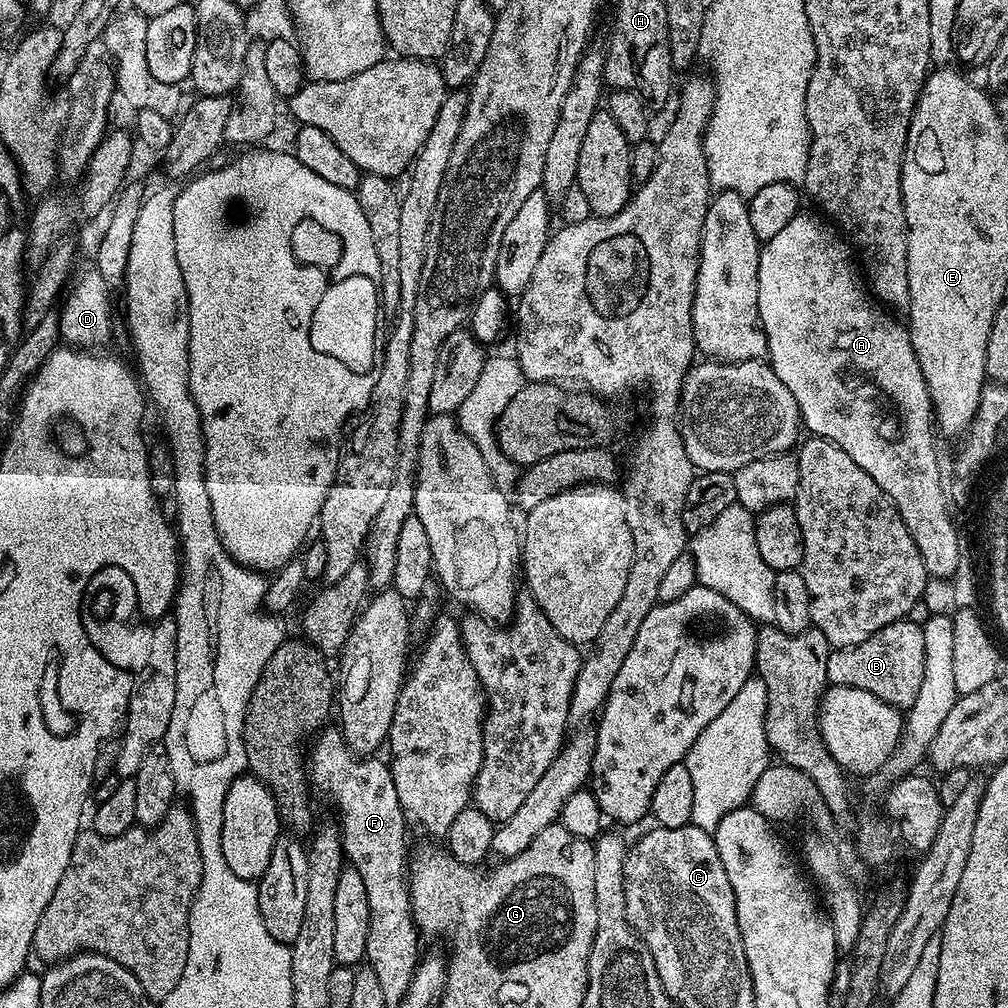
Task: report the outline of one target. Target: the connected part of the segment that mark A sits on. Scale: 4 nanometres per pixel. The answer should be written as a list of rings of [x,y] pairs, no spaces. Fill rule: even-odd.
[[[797,214],[794,218],[790,218],[790,222],[786,222],[786,226],[779,234],[774,234],[774,238],[763,241],[760,249],[758,310],[760,311],[760,324],[764,327],[764,333],[768,339],[767,363],[771,364],[774,374],[778,374],[778,378],[782,378],[782,386],[786,386],[786,390],[790,390],[790,394],[794,394],[794,402],[800,411],[803,427],[807,431],[809,428],[809,433],[812,436],[821,436],[822,439],[834,442],[839,448],[846,450],[846,454],[850,454],[850,458],[854,458],[854,462],[858,462],[858,466],[862,466],[862,470],[866,470],[866,474],[870,474],[870,478],[874,478],[874,482],[878,482],[878,486],[882,486],[884,493],[892,499],[902,522],[906,522],[906,530],[910,530],[910,534],[922,554],[922,562],[926,566],[929,577],[952,578],[954,574],[951,570],[952,564],[956,564],[954,553],[956,536],[950,530],[950,526],[954,516],[953,513],[948,513],[948,496],[944,493],[943,482],[940,481],[940,460],[936,457],[937,437],[934,435],[932,399],[928,393],[926,378],[922,378],[922,370],[918,366],[918,358],[914,354],[914,346],[908,337],[907,327],[901,321],[899,324],[896,321],[899,319],[885,311],[870,295],[869,289],[858,271],[857,261],[850,255],[849,245],[837,235],[833,225],[825,222],[819,215],[816,215],[817,217],[804,215]]]

